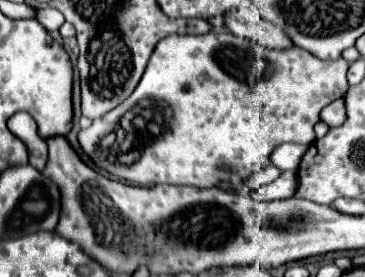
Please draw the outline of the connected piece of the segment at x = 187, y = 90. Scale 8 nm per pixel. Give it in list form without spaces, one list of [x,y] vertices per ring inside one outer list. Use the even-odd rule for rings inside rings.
[[[209,31],[205,35],[167,35],[163,37],[153,55],[151,61],[147,63],[145,75],[139,81],[137,89],[133,91],[133,95],[121,103],[119,107],[115,107],[115,111],[109,111],[103,119],[95,119],[93,125],[89,129],[81,129],[79,133],[79,143],[83,147],[83,151],[93,159],[93,163],[111,173],[113,177],[127,181],[131,185],[141,185],[141,187],[151,187],[157,183],[173,183],[173,185],[193,185],[193,187],[215,187],[217,183],[243,183],[249,179],[249,175],[253,175],[257,169],[269,165],[269,155],[271,151],[281,145],[281,143],[313,143],[315,141],[315,131],[313,125],[319,121],[319,111],[329,105],[335,99],[345,97],[349,83],[347,83],[347,69],[349,63],[341,57],[337,61],[323,61],[317,59],[315,55],[311,55],[309,51],[301,49],[301,47],[289,47],[289,49],[265,49],[249,39],[241,39],[235,37],[233,33],[215,33]]]

